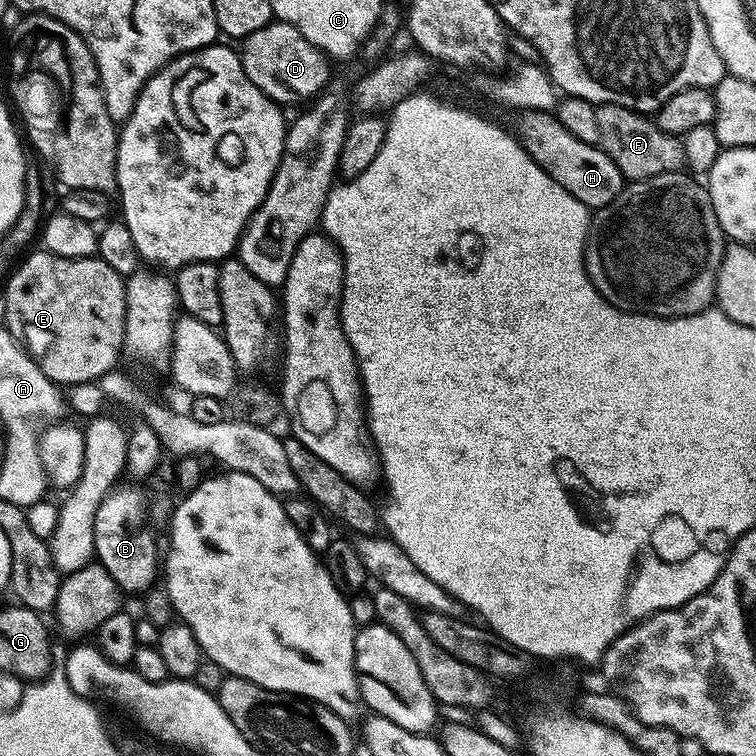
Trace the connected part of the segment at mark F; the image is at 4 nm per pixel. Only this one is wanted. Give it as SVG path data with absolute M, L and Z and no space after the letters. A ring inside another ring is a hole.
M597 104L599 147L629 181L645 180L663 172L679 172L685 167L681 137L672 136L657 126L655 119L626 106Z

